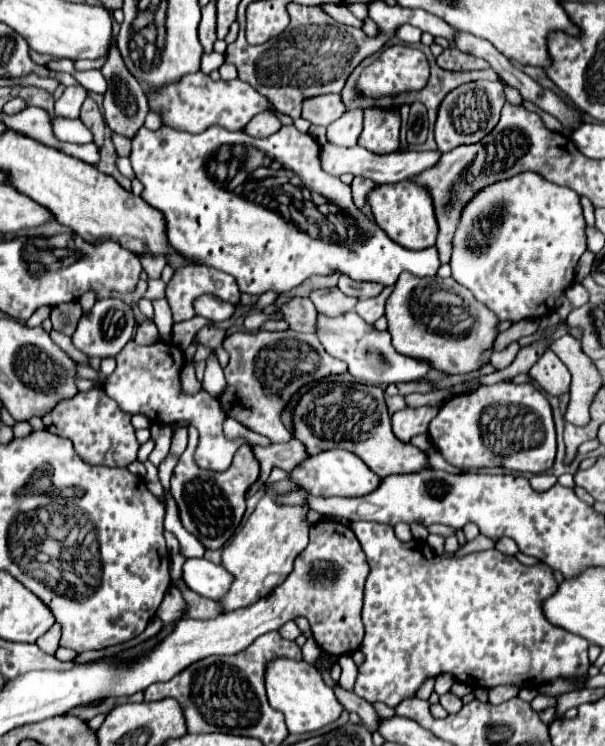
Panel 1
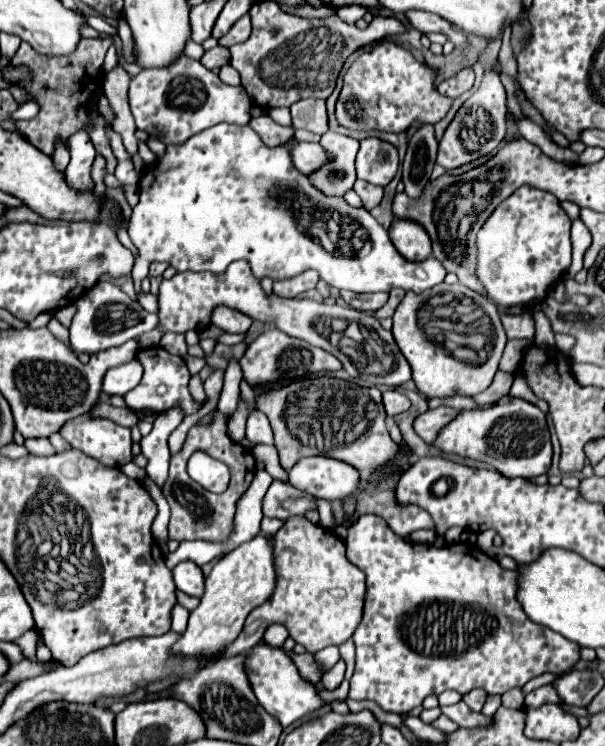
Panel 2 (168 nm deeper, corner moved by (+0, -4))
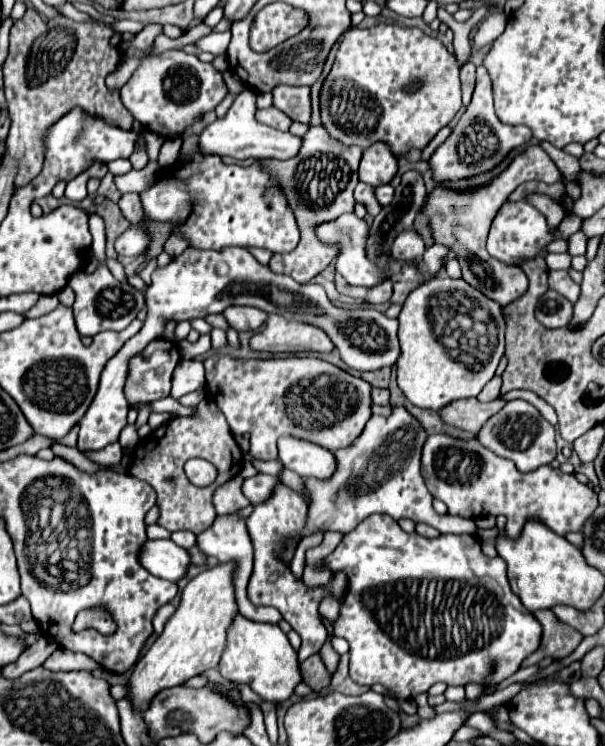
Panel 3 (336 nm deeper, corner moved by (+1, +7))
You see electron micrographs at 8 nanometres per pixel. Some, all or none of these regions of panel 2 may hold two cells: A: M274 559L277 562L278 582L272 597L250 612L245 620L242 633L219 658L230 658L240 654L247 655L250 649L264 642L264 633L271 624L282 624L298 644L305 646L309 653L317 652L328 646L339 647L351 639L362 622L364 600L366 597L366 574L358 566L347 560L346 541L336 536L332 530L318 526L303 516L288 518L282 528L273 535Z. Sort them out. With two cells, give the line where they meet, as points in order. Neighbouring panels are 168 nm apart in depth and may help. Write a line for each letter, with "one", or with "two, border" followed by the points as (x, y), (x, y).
A: one

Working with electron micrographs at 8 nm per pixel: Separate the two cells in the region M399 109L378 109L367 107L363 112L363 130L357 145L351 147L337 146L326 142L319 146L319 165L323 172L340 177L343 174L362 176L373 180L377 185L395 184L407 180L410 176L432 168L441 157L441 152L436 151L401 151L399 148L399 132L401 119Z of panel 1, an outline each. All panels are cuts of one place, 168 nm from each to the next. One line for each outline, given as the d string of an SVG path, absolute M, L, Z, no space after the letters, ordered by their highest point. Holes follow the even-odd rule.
M367 107L363 112L363 130L357 145L374 155L390 155L398 152L401 119L399 109Z
M326 142L326 144L319 146L319 165L321 165L323 172L336 177L347 173L353 176L362 176L373 180L377 185L395 184L407 180L410 176L432 168L440 157L441 152L438 149L436 151L399 150L390 155L374 155L360 145L344 147Z

